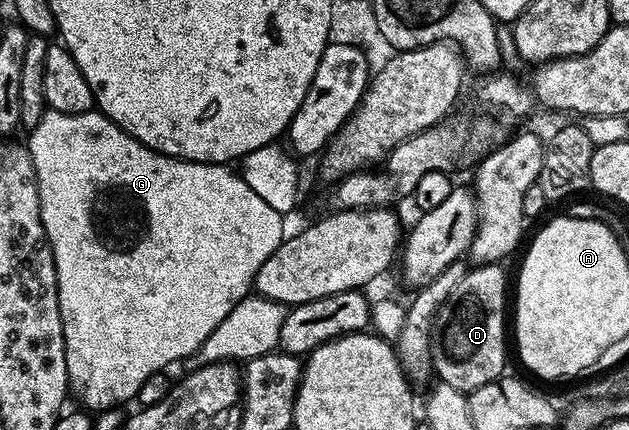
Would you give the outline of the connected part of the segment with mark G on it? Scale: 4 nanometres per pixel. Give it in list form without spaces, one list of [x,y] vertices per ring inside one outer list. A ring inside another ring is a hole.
[[[51,110],[34,126],[26,137],[28,153],[34,162],[34,174],[38,178],[38,198],[42,206],[42,226],[46,226],[46,238],[52,243],[54,266],[58,274],[58,302],[62,314],[62,330],[66,346],[66,370],[68,387],[73,397],[81,400],[85,409],[93,413],[116,408],[119,404],[135,401],[138,390],[150,374],[162,372],[179,365],[182,358],[194,354],[210,338],[210,333],[234,310],[234,306],[253,291],[258,270],[262,262],[278,250],[286,238],[285,217],[269,204],[241,178],[239,171],[227,164],[203,164],[193,160],[180,160],[177,156],[167,156],[150,150],[142,142],[135,140],[126,130],[122,130],[99,110],[82,114],[62,114]]]

